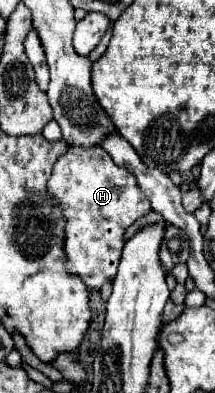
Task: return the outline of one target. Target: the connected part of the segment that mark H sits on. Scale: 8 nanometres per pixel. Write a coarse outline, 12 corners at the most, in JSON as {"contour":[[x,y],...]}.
{"contour":[[69,146],[47,192],[67,272],[117,276],[127,228],[151,212],[101,148]]}

